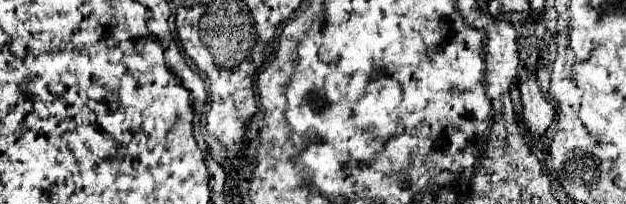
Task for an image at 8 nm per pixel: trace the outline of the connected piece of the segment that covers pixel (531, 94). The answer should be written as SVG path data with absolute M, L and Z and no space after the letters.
M532 75L528 81L518 85L520 95L522 95L522 105L524 105L524 123L534 135L542 135L548 125L554 119L554 107L548 103L544 93L540 91L538 77Z

